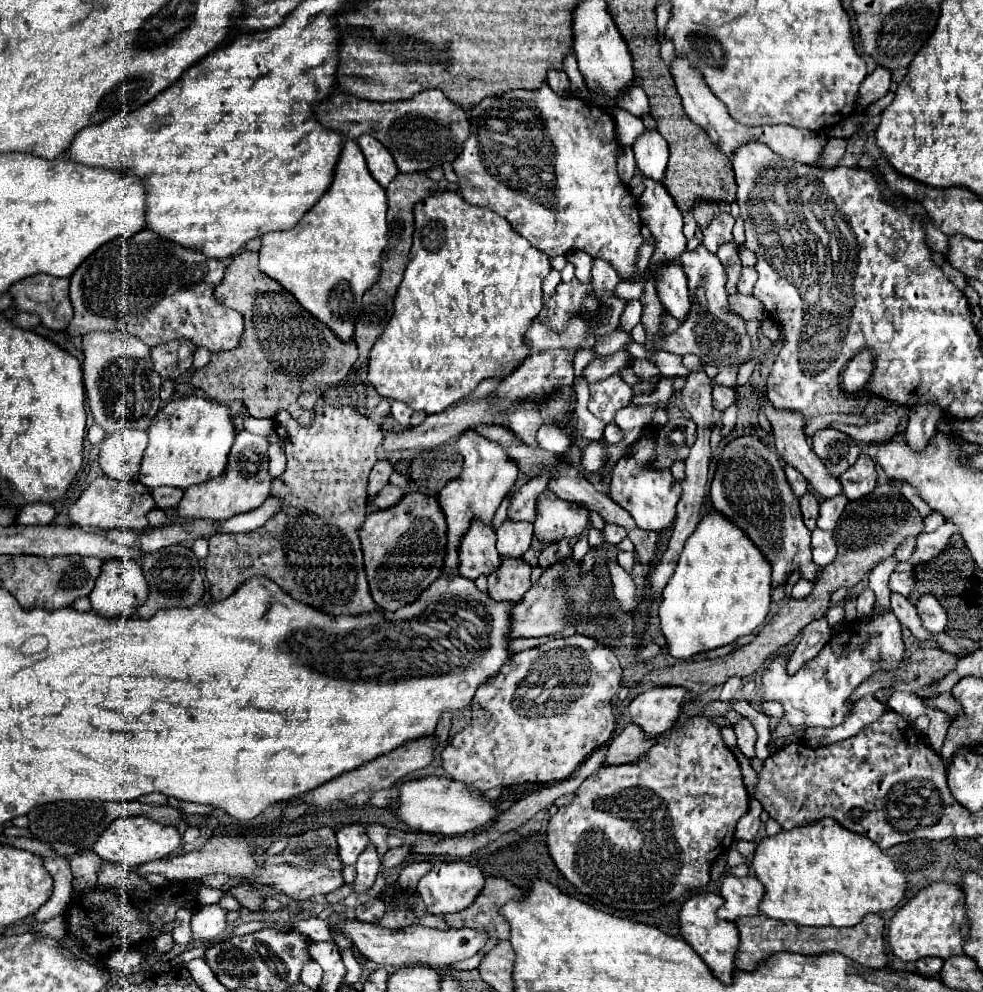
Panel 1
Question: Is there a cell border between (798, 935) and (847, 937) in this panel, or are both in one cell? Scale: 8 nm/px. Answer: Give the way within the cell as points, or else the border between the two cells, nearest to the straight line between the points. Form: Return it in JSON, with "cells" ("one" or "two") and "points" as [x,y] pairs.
{"cells":"one","points":[[823,935]]}

